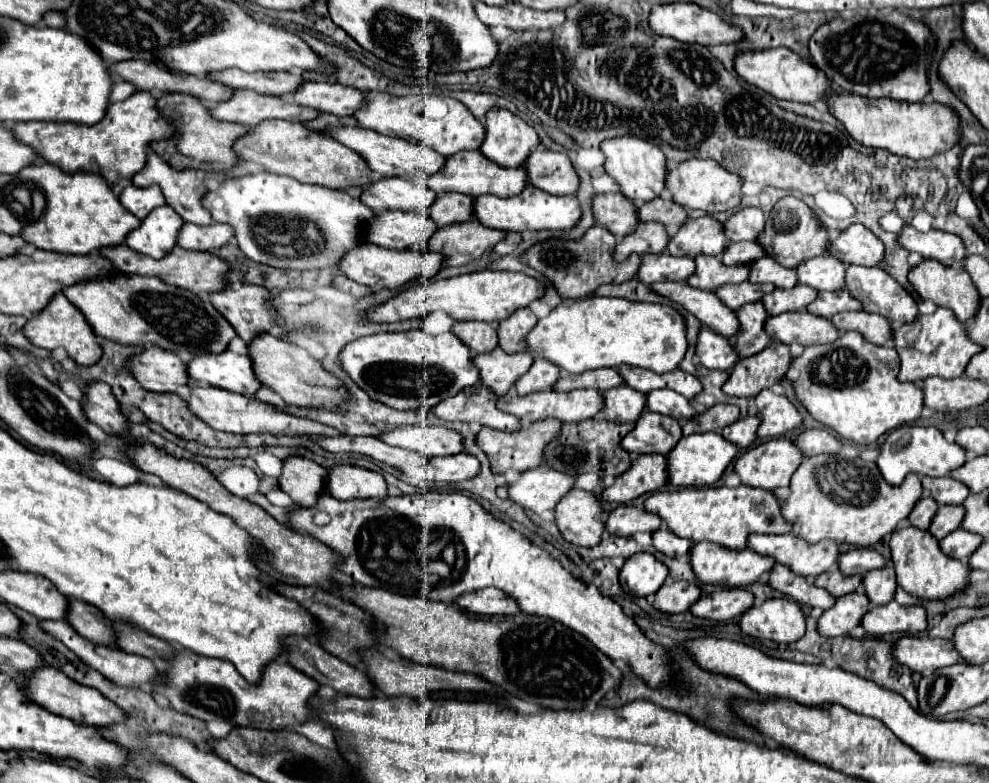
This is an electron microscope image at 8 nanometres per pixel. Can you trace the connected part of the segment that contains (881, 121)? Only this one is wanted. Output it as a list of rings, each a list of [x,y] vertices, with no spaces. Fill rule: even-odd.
[[[835,91],[827,101],[829,111],[845,125],[849,135],[867,145],[881,147],[895,155],[911,159],[929,159],[961,143],[961,119],[957,111],[941,103],[897,103],[893,99],[865,99],[851,93]]]

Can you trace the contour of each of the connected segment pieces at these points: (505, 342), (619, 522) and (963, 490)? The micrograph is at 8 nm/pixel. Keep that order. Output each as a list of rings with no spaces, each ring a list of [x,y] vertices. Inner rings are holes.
[[[521,307],[515,313],[511,313],[507,319],[497,323],[497,335],[499,335],[499,347],[505,353],[517,353],[525,351],[525,333],[533,329],[537,323],[537,317],[529,307]]]
[[[619,505],[613,509],[605,521],[605,531],[609,535],[619,537],[631,537],[637,531],[653,533],[661,525],[661,519],[653,513],[647,513],[643,509],[631,507],[631,505]]]
[[[923,477],[921,485],[927,495],[931,495],[939,505],[961,505],[965,497],[971,493],[961,481],[955,481],[951,477]]]

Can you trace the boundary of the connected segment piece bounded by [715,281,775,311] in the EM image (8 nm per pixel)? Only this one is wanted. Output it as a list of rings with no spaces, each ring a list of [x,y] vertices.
[[[749,281],[737,283],[737,285],[721,285],[715,295],[729,307],[729,309],[739,309],[745,303],[755,303],[761,301],[761,297],[769,291],[773,291],[773,285],[753,285]]]

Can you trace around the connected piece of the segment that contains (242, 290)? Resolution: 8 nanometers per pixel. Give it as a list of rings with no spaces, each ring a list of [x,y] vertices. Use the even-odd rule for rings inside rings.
[[[227,285],[221,291],[209,293],[209,303],[233,325],[233,329],[237,329],[237,335],[245,343],[249,343],[257,333],[271,331],[271,327],[275,325],[275,317],[269,313],[267,297],[269,297],[269,291],[259,285],[237,285],[237,287]]]

